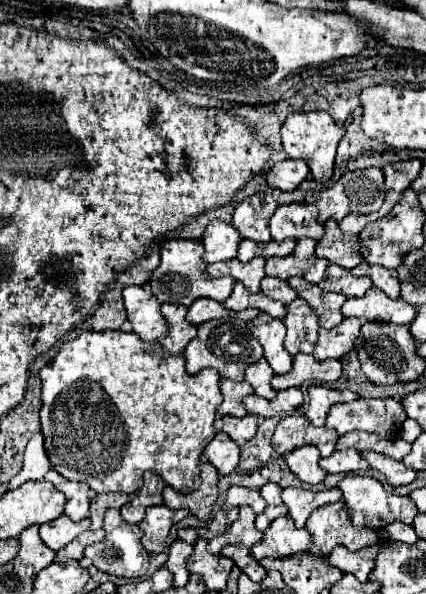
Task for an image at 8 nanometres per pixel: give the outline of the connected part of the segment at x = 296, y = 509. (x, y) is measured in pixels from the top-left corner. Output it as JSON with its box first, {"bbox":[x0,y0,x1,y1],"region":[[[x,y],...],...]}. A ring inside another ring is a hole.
{"bbox":[282,488,342,528],"region":[[[284,488],[282,490],[282,500],[288,506],[288,512],[294,518],[298,528],[304,528],[310,512],[314,508],[320,508],[324,504],[332,504],[332,502],[336,502],[340,498],[342,496],[340,496],[340,492],[336,488],[320,490],[320,492],[304,490],[304,488]]]}

